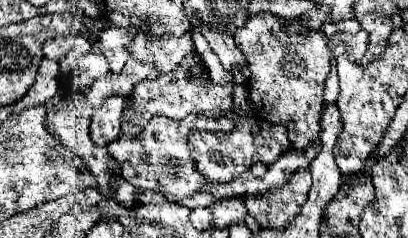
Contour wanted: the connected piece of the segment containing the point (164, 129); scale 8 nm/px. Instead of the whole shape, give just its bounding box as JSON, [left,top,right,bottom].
[107,115,209,203]

